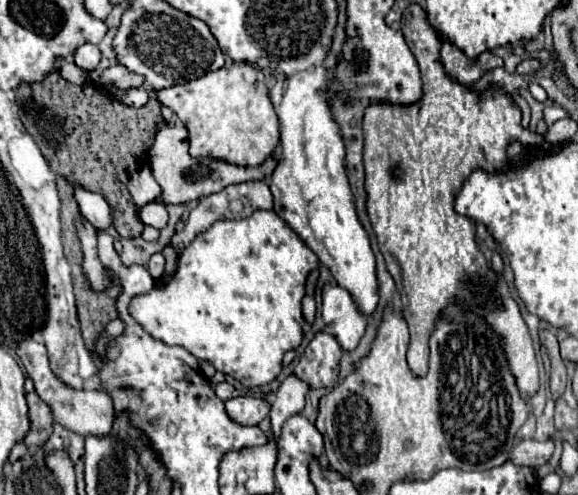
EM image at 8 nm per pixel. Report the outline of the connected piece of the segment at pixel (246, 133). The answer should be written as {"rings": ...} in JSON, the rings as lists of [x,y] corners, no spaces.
{"rings":[[[245,63],[205,73],[203,77],[153,91],[161,105],[177,113],[189,131],[189,155],[221,159],[239,167],[259,167],[279,145],[279,121],[269,101],[263,75]]]}

